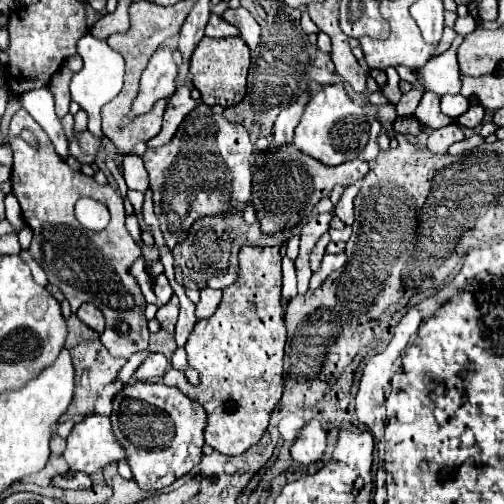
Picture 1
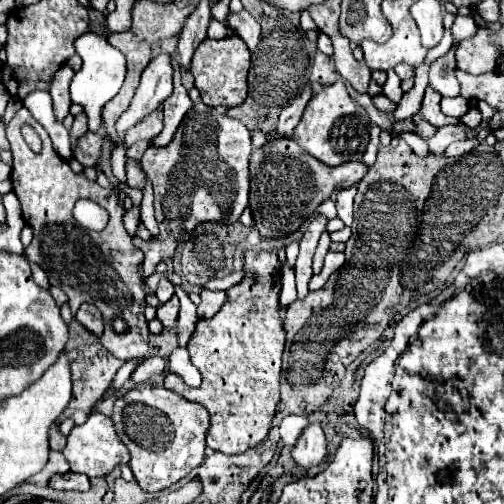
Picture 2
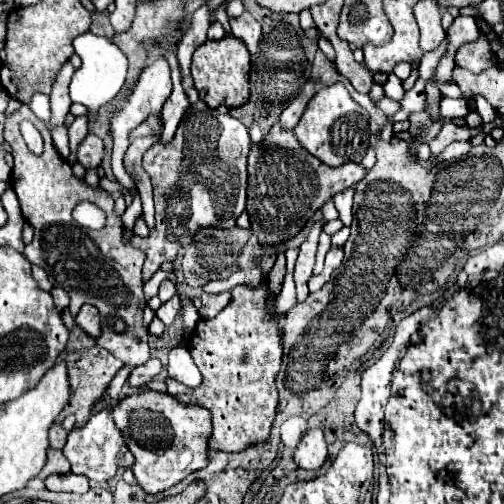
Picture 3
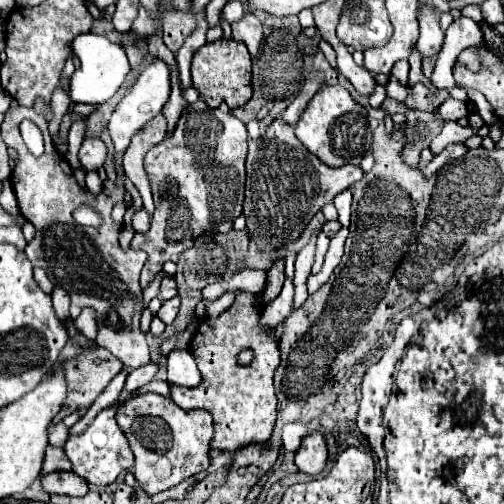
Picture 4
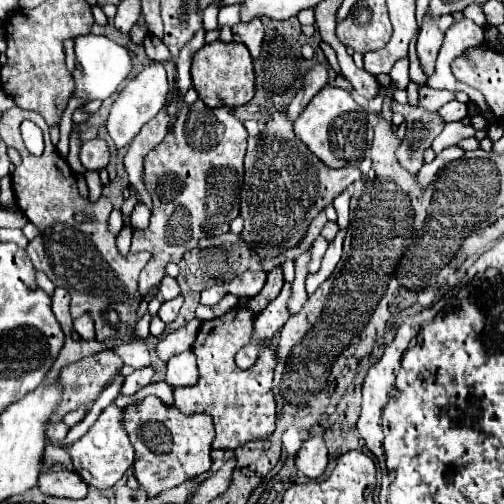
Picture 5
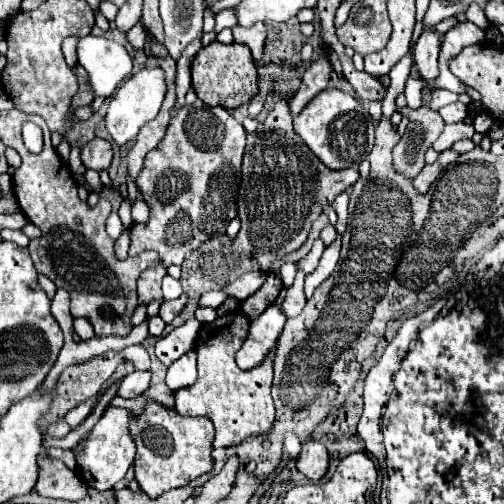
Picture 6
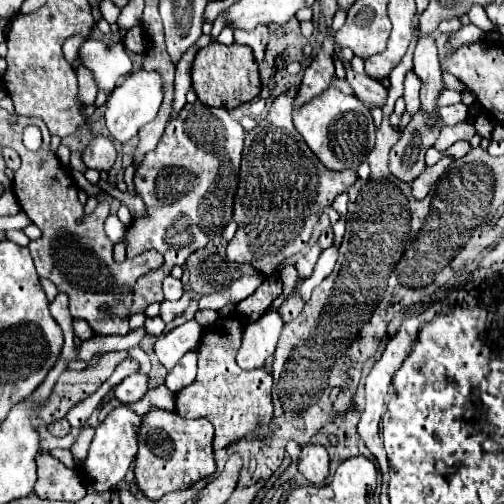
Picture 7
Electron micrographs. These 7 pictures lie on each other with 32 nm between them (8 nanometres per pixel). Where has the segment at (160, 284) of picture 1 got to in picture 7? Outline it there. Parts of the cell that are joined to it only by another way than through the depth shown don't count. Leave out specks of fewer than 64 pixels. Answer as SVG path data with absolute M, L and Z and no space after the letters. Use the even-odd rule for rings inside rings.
M166 276L164 278L164 300L178 300L182 294L184 294L182 282L172 276Z

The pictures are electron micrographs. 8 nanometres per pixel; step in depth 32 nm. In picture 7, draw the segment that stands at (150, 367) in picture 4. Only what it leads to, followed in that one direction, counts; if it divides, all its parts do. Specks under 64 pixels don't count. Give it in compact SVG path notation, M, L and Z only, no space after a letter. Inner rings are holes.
M136 372L128 378L124 378L116 390L114 390L114 396L120 398L122 402L134 402L134 400L140 400L148 390L148 376L142 374L142 372Z

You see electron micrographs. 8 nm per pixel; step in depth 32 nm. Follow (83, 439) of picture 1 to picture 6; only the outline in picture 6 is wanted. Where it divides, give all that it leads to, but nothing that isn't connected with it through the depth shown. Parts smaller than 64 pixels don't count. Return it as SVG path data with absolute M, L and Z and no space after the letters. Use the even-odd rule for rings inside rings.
M108 406L100 420L94 424L90 434L72 448L72 454L76 458L76 470L84 478L84 482L96 490L112 490L118 480L124 478L128 468L134 462L136 446L132 444L130 432L128 432L128 410Z

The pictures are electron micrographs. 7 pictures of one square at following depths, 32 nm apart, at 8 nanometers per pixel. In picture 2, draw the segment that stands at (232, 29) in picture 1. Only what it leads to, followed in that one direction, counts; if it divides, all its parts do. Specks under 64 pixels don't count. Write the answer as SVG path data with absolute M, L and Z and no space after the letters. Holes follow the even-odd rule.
M214 17L211 18L207 29L208 38L222 39L232 35L235 35L235 32L228 25L219 22Z

